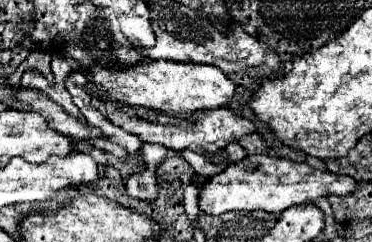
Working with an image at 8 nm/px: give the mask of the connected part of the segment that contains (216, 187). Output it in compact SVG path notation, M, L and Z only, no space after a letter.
M248 155L238 163L228 165L222 173L210 177L200 191L198 205L208 215L222 215L224 211L268 211L268 213L282 213L292 205L312 203L318 197L330 195L350 195L356 191L356 179L344 175L332 175L330 171L320 171L310 167L308 163L296 163L290 159L278 159L270 155Z

